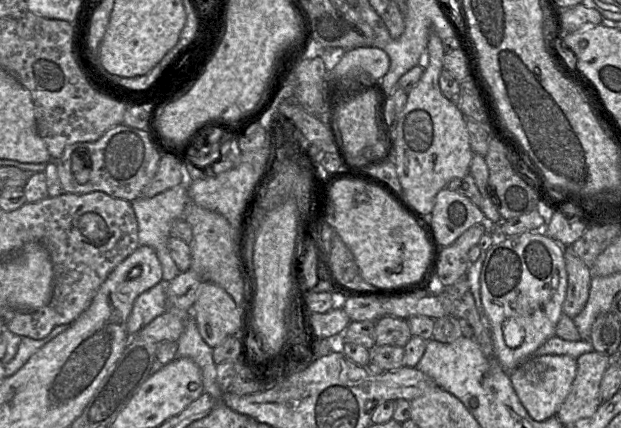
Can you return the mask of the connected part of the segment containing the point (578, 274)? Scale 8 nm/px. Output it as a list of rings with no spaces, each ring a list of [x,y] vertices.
[[[564,247],[564,258],[568,277],[566,298],[562,306],[563,314],[575,318],[585,307],[589,298],[592,270],[570,247]]]

